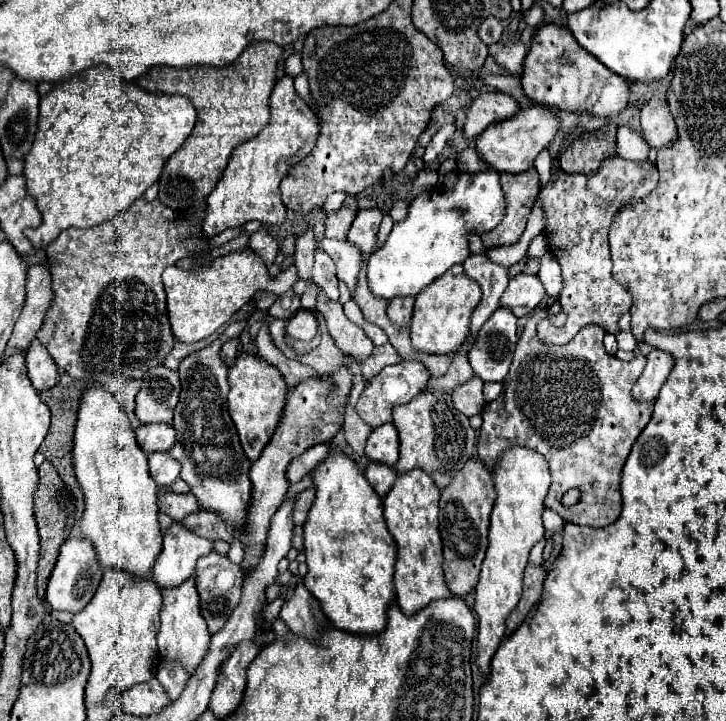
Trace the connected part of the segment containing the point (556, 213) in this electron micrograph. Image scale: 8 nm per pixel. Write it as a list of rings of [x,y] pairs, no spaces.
[[[610,156],[602,162],[598,172],[586,176],[586,174],[564,174],[564,170],[554,172],[556,178],[548,180],[548,184],[540,190],[540,200],[542,200],[542,212],[544,212],[544,234],[548,240],[548,250],[558,258],[562,266],[562,290],[558,294],[558,302],[562,312],[568,316],[566,324],[562,328],[554,326],[550,318],[544,318],[538,324],[538,336],[544,342],[550,344],[566,344],[570,342],[576,332],[586,326],[586,324],[598,324],[602,326],[608,334],[618,334],[618,320],[630,310],[632,306],[632,296],[612,278],[612,262],[610,262],[610,248],[608,248],[608,228],[622,204],[626,204],[632,198],[644,198],[650,194],[650,190],[656,188],[658,184],[658,170],[654,162],[632,162],[624,160],[618,156]]]

